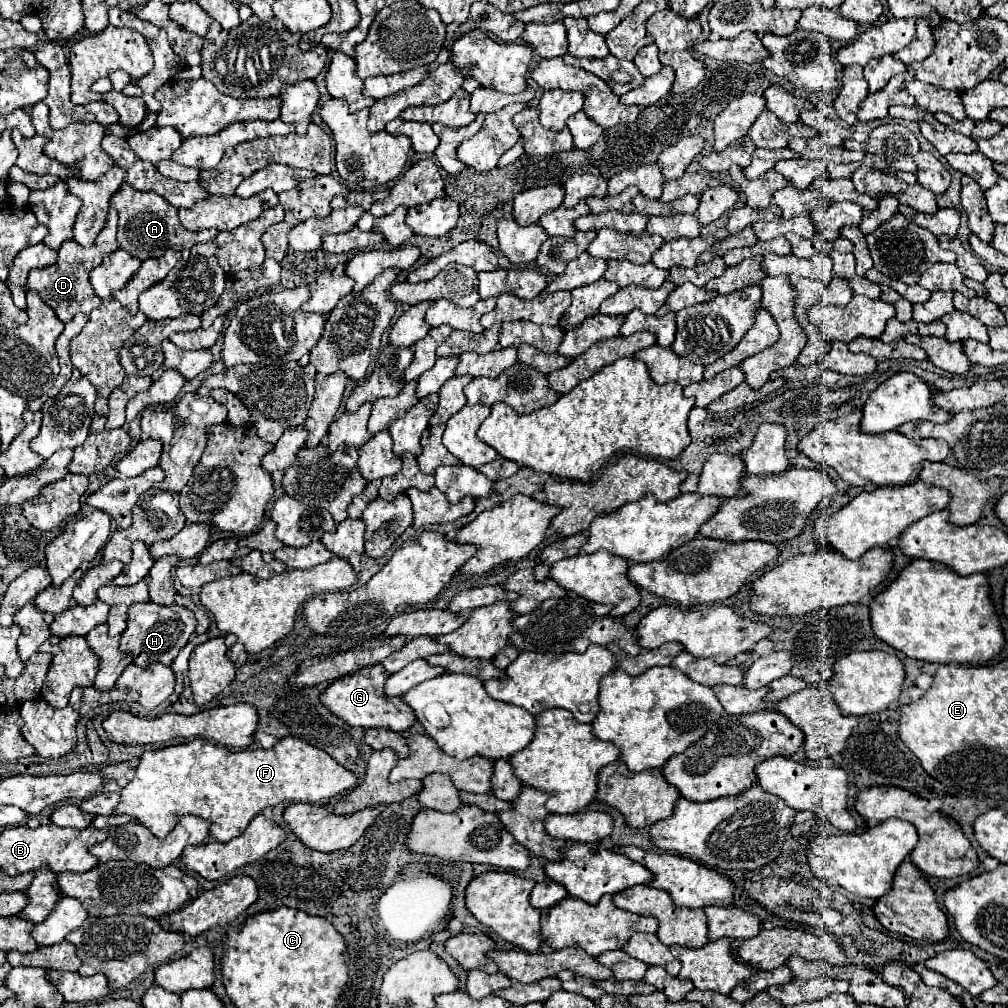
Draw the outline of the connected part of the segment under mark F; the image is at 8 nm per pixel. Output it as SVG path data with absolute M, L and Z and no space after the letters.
M284 737L278 741L278 749L244 749L228 751L206 739L194 739L190 743L178 743L164 749L144 751L134 777L120 791L120 803L114 809L116 815L130 815L142 823L152 835L166 837L178 821L178 815L198 815L210 823L210 837L216 841L230 841L248 827L250 819L256 817L264 807L274 807L278 803L318 803L326 797L334 797L358 783L356 775L338 765L328 753L308 745L296 737Z

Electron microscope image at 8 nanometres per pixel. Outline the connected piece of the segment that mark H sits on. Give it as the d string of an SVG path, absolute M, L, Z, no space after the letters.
M134 603L128 611L128 627L122 633L120 649L128 653L134 659L134 665L152 665L152 663L164 663L170 665L178 651L188 643L190 635L196 629L196 617L188 607L180 605L154 605L148 603Z

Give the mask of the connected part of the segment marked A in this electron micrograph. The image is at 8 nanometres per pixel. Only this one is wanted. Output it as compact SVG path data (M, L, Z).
M122 183L122 187L112 195L110 205L120 213L118 221L118 245L138 257L140 261L150 257L160 257L166 249L190 249L196 243L206 243L216 237L216 229L204 229L204 231L188 231L180 225L178 209L168 205L166 199L158 197L150 191L138 191L130 187L128 183Z

